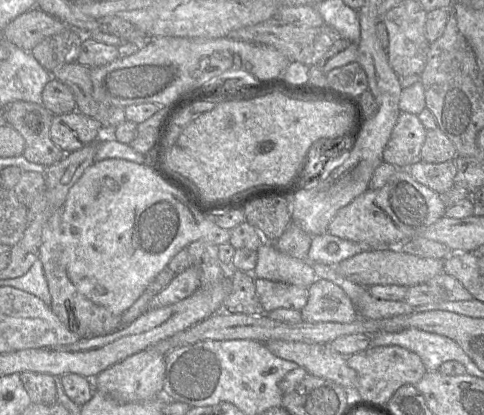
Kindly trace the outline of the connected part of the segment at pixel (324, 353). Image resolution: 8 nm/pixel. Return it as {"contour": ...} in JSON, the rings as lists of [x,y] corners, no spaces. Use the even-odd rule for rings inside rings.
{"contour":[[[269,340],[267,348],[277,357],[293,361],[303,367],[309,374],[331,380],[344,387],[355,396],[357,373],[347,363],[347,357],[334,351],[328,344],[302,341]]]}

